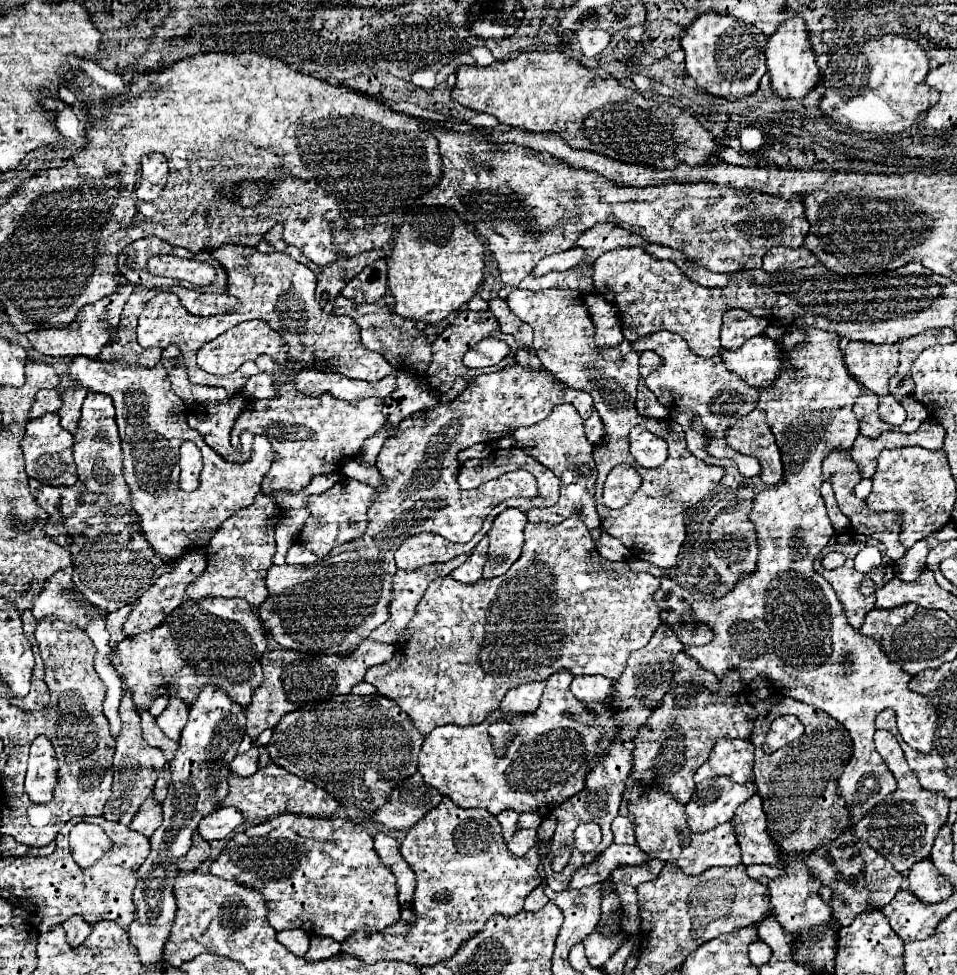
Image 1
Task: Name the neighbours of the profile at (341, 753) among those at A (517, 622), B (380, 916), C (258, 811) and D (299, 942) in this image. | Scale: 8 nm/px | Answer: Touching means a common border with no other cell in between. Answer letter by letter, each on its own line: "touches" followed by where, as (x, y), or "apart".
A: touches (404, 712)
B: touches (354, 823)
C: touches (311, 781)
D: apart

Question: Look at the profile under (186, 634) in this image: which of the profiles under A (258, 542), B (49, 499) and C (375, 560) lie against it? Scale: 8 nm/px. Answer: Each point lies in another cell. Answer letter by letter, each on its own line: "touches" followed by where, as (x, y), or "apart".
A: touches (222, 597)
B: touches (119, 642)
C: touches (263, 623)

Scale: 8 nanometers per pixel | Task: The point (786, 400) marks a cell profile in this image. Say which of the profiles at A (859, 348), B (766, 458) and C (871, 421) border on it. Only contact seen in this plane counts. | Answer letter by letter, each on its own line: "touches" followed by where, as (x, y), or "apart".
A: touches (850, 371)
B: touches (777, 445)
C: touches (854, 413)

